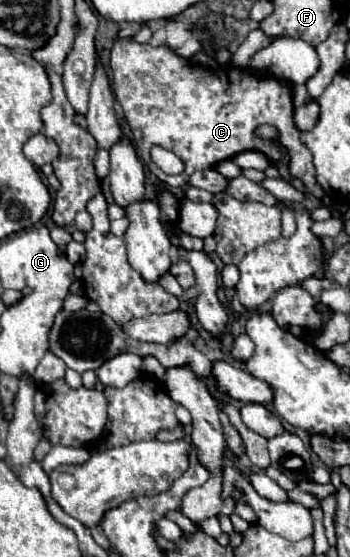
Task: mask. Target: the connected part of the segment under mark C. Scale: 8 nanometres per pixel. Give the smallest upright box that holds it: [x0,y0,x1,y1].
[111,38,323,198]

